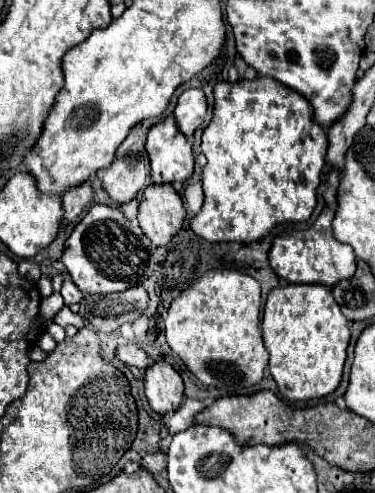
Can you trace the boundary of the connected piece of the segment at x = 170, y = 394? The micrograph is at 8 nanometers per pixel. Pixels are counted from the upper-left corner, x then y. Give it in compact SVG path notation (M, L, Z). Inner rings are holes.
M154 362L146 370L144 386L150 408L160 416L176 412L184 400L184 382L168 362Z

